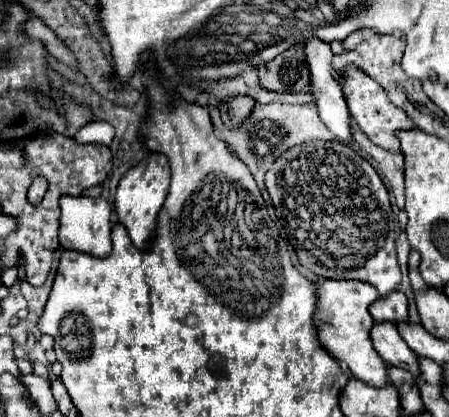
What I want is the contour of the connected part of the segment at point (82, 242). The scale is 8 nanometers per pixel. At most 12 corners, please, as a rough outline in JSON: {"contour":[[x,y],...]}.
{"contour":[[97,197],[61,201],[63,249],[107,257],[111,207]]}

